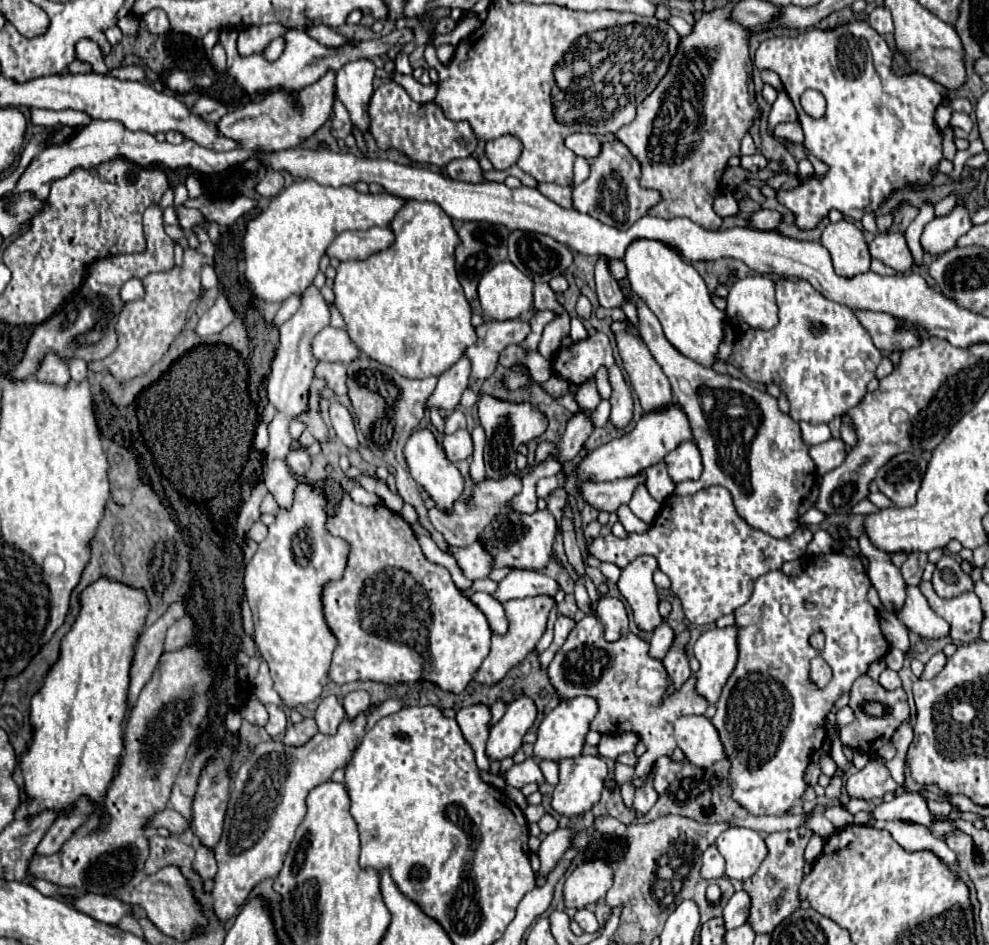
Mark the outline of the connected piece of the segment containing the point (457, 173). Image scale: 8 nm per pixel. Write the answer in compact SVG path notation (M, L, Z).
M467 157L467 159L453 159L449 165L443 167L443 173L451 179L459 179L459 181L469 181L469 183L477 183L477 181L485 181L483 179L483 171L479 167L479 161L475 157Z

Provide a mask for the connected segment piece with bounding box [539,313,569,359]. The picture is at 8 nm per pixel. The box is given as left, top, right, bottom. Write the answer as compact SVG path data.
M559 313L559 319L555 319L553 323L549 323L543 331L543 339L539 343L539 353L545 359L551 359L551 355L559 349L561 339L569 335L569 315L567 313Z

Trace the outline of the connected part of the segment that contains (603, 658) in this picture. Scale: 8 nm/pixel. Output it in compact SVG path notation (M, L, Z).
M583 617L575 629L569 633L561 651L555 653L553 661L547 667L547 675L559 701L575 699L587 695L599 703L597 715L593 717L591 731L597 733L623 733L631 731L641 735L641 741L647 747L643 761L635 765L633 785L641 787L651 771L651 763L663 755L669 755L677 743L673 737L673 723L683 715L703 715L707 701L695 695L695 679L691 677L677 693L665 697L669 677L663 669L663 663L647 655L649 643L641 641L633 633L623 635L615 643L603 639L603 625L595 617Z

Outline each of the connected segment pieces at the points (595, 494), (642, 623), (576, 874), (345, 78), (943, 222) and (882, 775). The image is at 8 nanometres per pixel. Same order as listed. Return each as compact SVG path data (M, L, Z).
M643 473L619 481L609 481L609 483L593 483L593 481L583 481L577 485L579 495L587 505L591 505L597 511L617 511L621 505L627 505L635 487L639 483L645 483Z
M641 555L621 571L617 581L621 595L633 609L633 621L641 631L655 631L663 621L657 611L657 587L653 583L655 569L655 557Z
M589 861L579 867L565 879L563 899L567 909L583 909L589 903L599 901L611 887L613 869L605 861Z
M359 59L353 63L345 63L337 71L337 97L347 107L353 127L365 133L369 129L367 103L373 91L375 65L369 59Z
M957 205L949 215L937 217L925 225L921 235L923 251L931 255L941 255L955 247L957 239L973 227L963 205Z
M879 757L877 761L869 761L861 771L849 775L845 789L851 799L873 801L881 799L889 791L897 791L897 783L893 781L883 759Z

